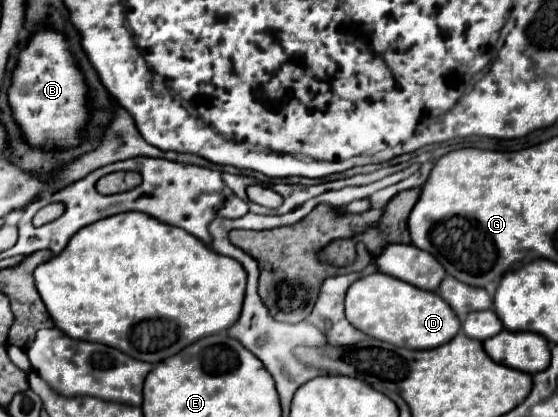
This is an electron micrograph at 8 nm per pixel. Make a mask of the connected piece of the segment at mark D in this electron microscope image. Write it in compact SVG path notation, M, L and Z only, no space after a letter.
M384 273L366 275L350 285L346 293L346 319L366 335L404 349L434 349L454 339L460 331L460 319L440 295Z

